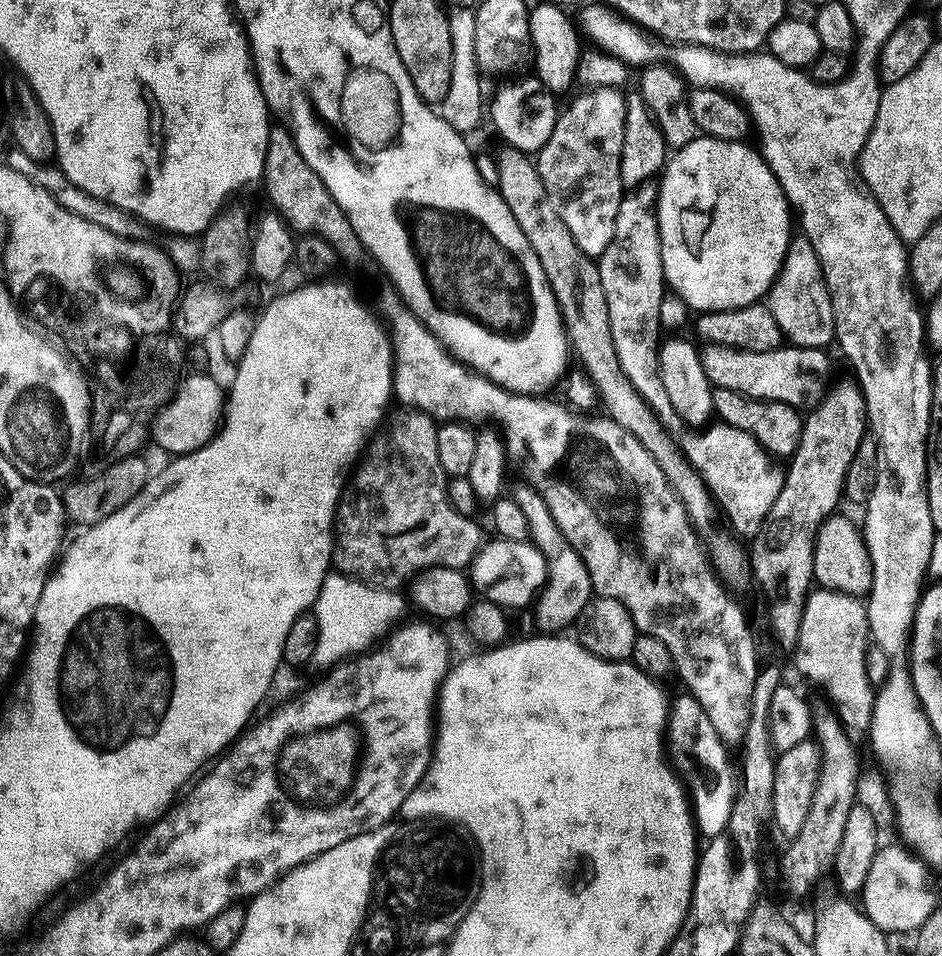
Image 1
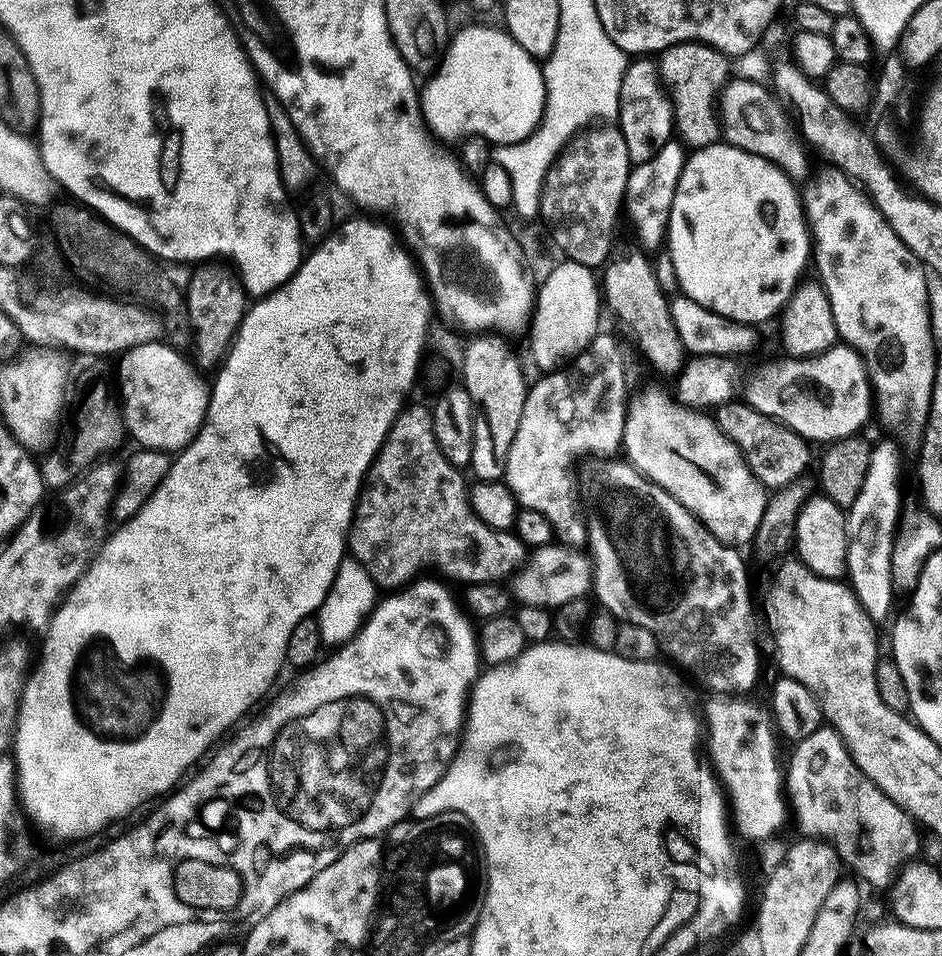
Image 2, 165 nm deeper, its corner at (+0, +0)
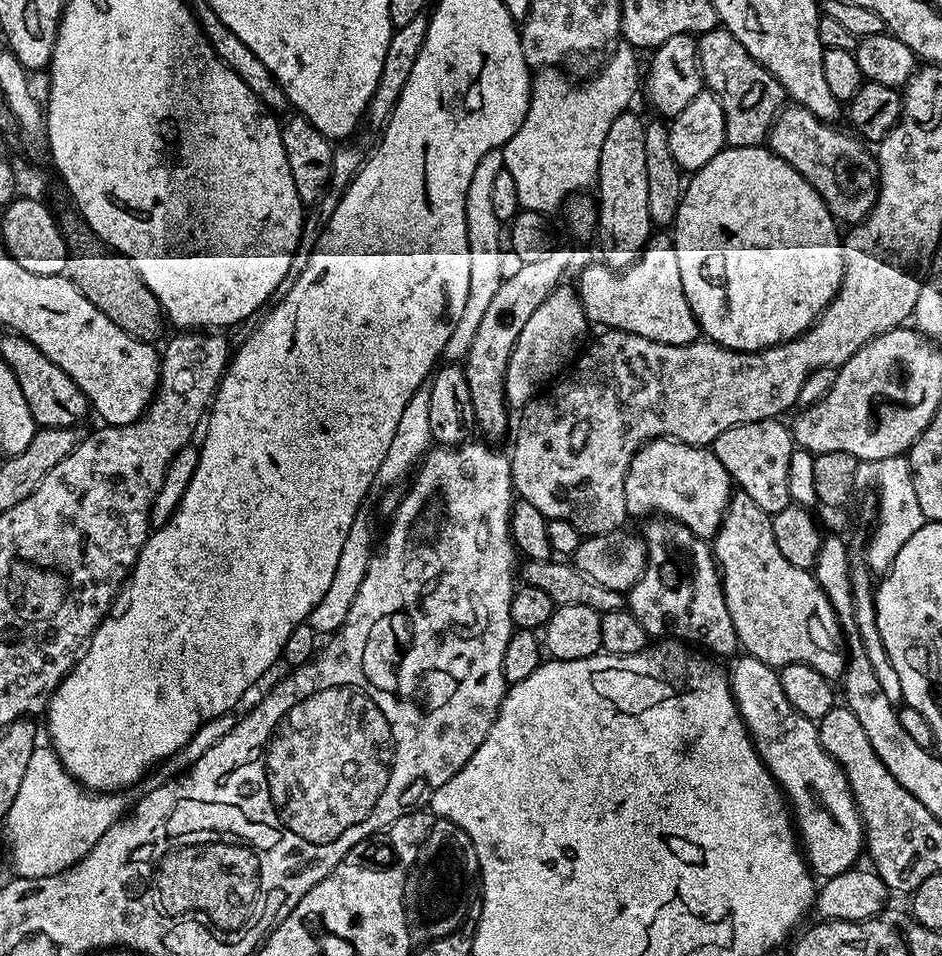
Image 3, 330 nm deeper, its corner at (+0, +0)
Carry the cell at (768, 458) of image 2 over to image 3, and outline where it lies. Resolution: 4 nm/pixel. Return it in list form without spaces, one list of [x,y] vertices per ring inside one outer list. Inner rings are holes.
[[[779,419],[759,420],[758,422],[746,422],[738,426],[730,426],[730,430],[722,430],[718,438],[712,441],[710,451],[716,455],[718,462],[722,462],[724,469],[732,478],[732,483],[743,495],[749,496],[763,510],[769,514],[781,512],[784,508],[789,507],[790,497],[786,477],[790,458],[794,451],[794,441],[787,423],[780,424]]]

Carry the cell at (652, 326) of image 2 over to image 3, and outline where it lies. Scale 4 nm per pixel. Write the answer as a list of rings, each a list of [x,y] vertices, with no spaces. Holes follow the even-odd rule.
[[[629,110],[618,114],[606,133],[606,142],[602,142],[594,240],[600,243],[599,259],[613,270],[623,270],[633,264],[654,233],[646,182],[645,121],[639,120],[634,112]]]

